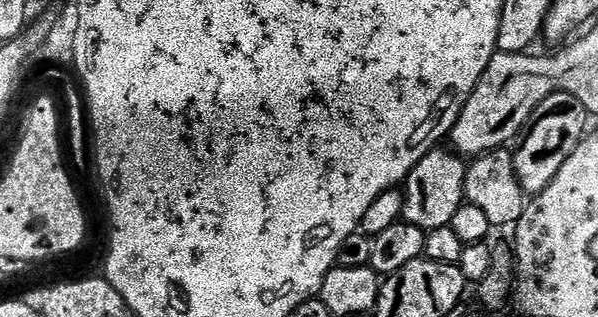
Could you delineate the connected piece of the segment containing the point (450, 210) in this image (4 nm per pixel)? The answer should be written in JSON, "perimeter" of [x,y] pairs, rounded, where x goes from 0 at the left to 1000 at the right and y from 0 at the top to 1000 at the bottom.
{"perimeter":[[[729,467],[716,479],[711,495],[687,533],[677,565],[674,606],[672,697],[719,732],[751,713],[758,681],[764,681],[764,656],[778,644],[778,555],[783,514],[769,489],[747,467]]]}

